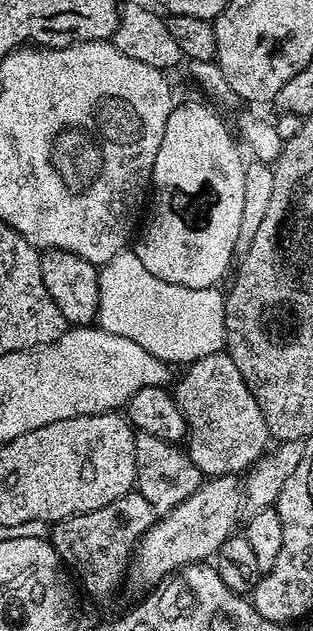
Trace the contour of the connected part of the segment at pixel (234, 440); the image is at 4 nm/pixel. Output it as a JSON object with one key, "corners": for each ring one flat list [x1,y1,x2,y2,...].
{"corners":[[226,352,199,358,187,370,172,392,188,422,186,452,207,477,243,473,263,457,270,442,257,400]]}

